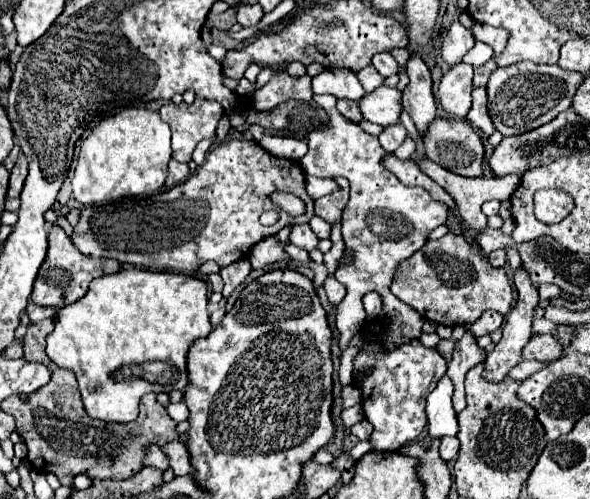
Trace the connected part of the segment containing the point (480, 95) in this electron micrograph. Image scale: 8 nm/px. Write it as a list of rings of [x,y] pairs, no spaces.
[[[474,88],[474,104],[470,108],[470,112],[466,114],[466,120],[476,128],[480,130],[484,136],[492,136],[494,132],[494,126],[490,122],[490,116],[488,116],[488,110],[486,110],[486,88]]]

